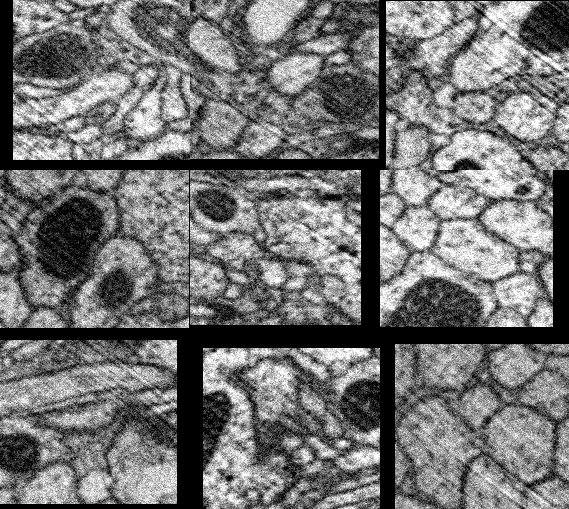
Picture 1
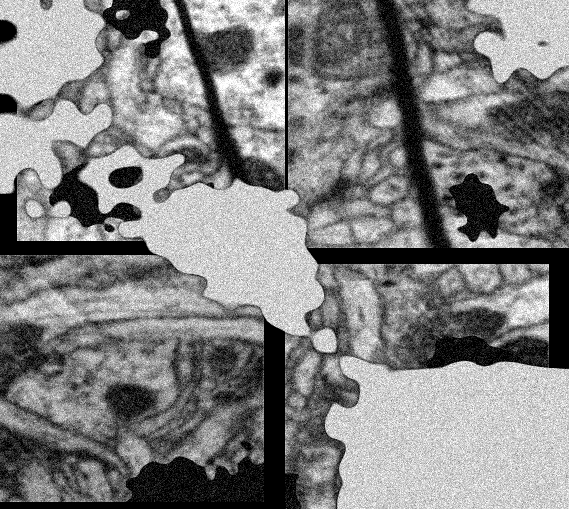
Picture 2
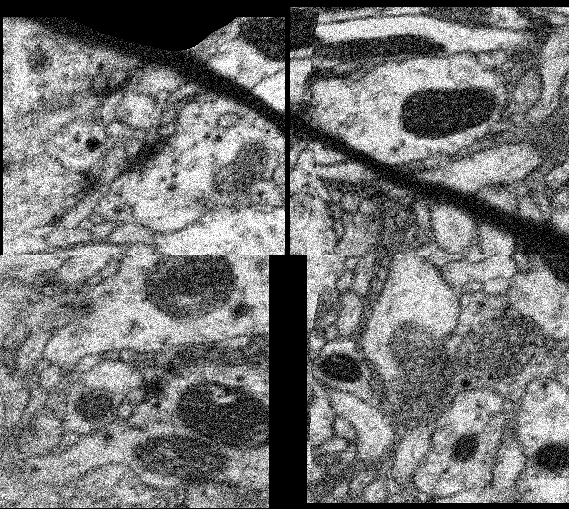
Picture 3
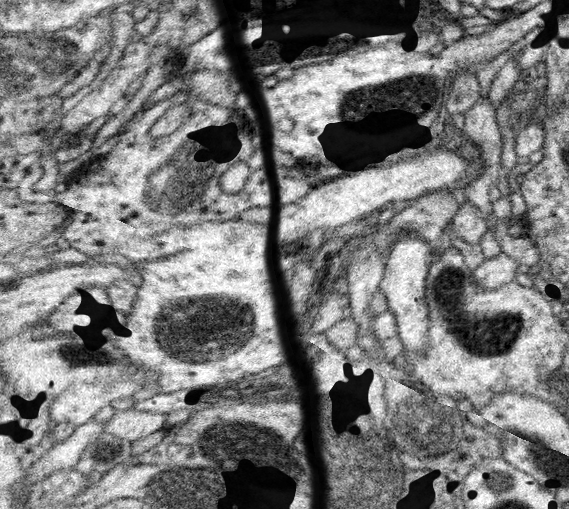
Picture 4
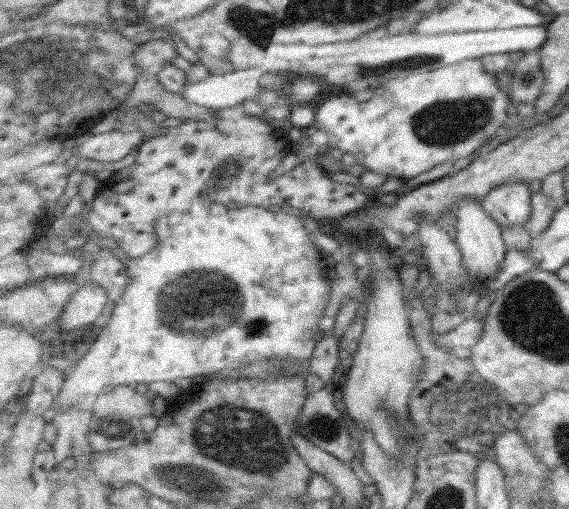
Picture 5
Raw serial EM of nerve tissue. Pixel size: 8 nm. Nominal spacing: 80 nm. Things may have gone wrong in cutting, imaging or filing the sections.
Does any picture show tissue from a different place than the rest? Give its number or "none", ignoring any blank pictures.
1

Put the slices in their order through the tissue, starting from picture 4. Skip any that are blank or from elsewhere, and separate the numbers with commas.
4, 3, 5, 2

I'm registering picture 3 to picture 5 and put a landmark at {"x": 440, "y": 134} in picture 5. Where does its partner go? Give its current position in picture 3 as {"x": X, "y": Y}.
{"x": 429, "y": 122}

